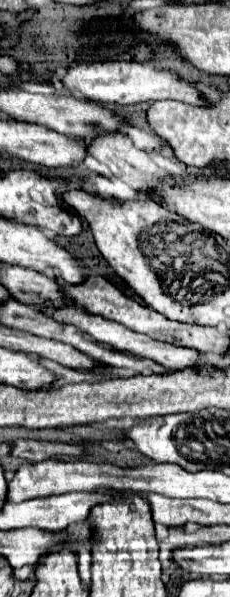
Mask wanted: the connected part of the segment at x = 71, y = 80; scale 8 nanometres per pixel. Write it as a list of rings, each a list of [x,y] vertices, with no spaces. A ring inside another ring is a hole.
[[[75,62],[65,78],[61,80],[65,90],[79,88],[87,100],[95,100],[101,104],[119,104],[119,106],[133,106],[141,102],[157,102],[157,100],[179,100],[193,106],[209,106],[209,100],[193,86],[191,82],[183,82],[179,74],[171,70],[159,70],[151,64],[143,62]]]

